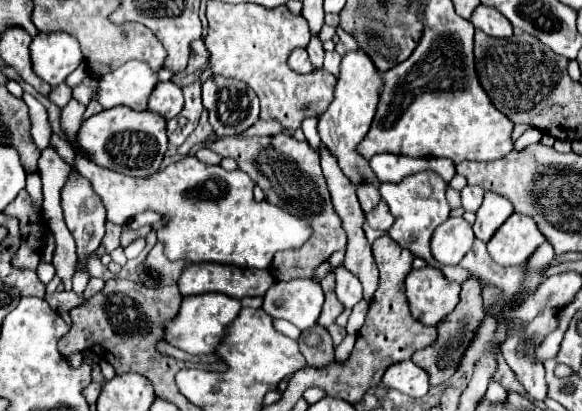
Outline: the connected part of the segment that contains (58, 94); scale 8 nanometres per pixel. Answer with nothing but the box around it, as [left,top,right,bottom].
[48,82,72,108]

